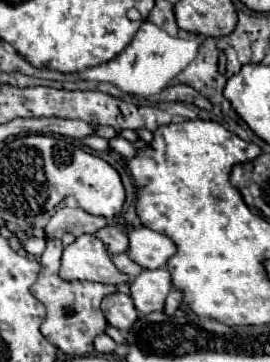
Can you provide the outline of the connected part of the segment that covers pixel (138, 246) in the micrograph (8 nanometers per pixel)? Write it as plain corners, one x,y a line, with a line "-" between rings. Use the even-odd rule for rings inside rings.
148,227
126,229
130,249
128,257
144,269
162,269
166,261
176,253
176,245
162,233
156,233

